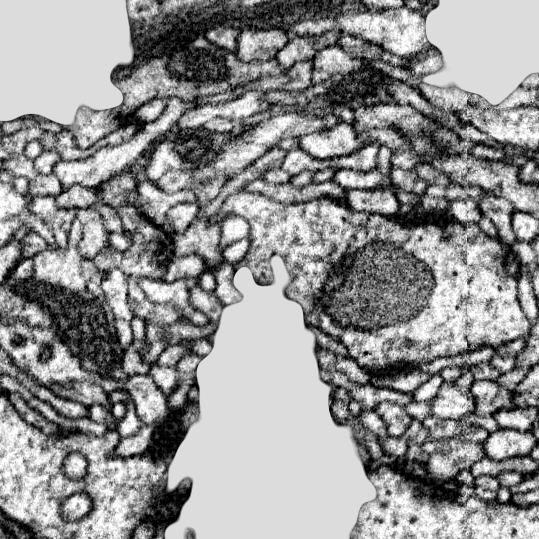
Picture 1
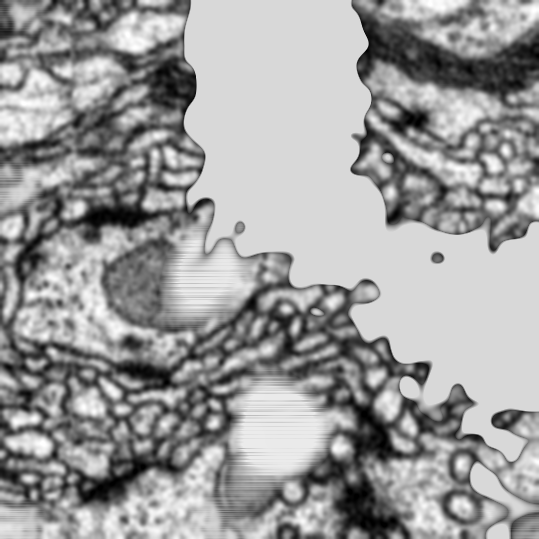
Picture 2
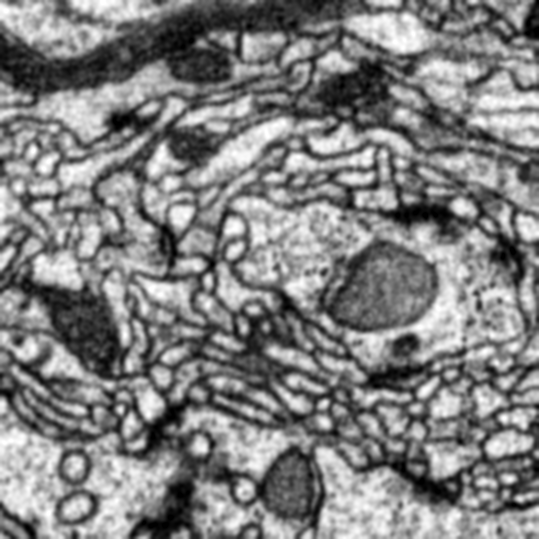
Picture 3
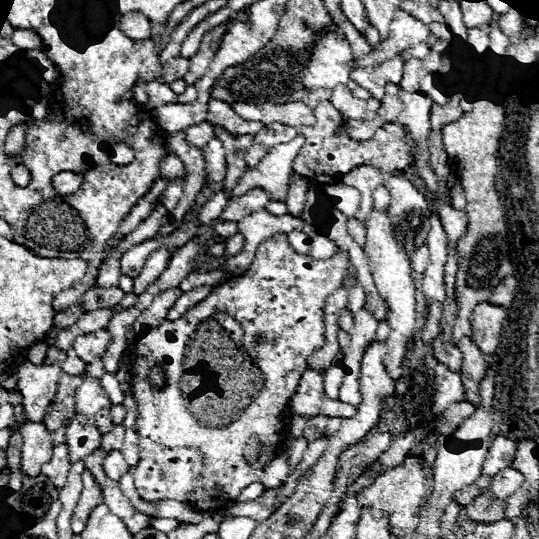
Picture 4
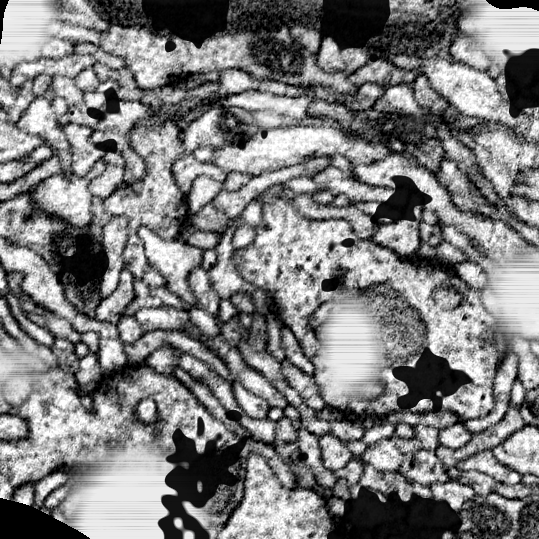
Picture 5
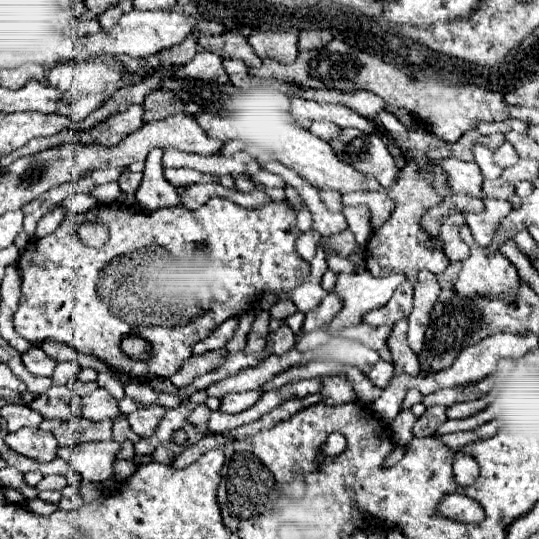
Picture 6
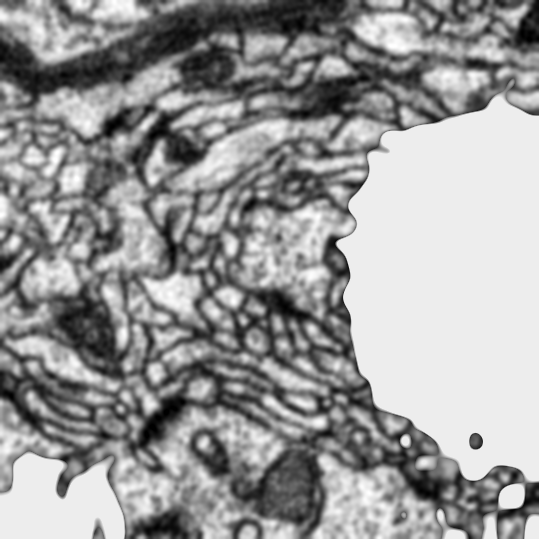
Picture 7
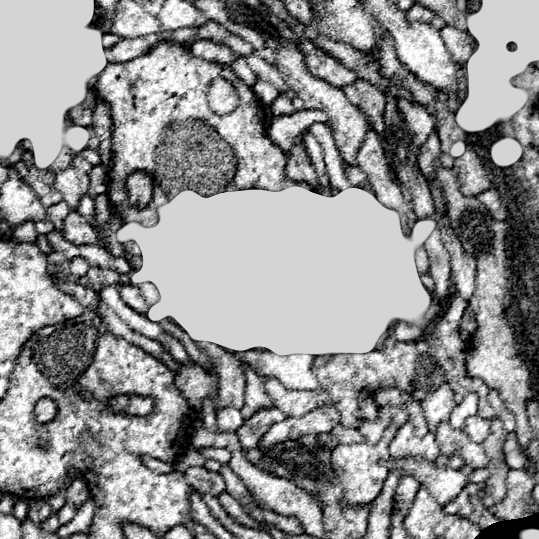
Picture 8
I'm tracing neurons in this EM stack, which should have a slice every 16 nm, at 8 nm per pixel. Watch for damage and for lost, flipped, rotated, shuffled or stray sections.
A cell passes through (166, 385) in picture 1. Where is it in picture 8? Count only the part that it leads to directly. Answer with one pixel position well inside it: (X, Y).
(228, 419)

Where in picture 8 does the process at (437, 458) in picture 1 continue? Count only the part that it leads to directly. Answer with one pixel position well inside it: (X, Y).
(17, 203)

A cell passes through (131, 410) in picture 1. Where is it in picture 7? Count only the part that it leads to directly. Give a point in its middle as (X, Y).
(138, 426)

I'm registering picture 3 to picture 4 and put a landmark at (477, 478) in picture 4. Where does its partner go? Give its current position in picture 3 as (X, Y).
(410, 11)

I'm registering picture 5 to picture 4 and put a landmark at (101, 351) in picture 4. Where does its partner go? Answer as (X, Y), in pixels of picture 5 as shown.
(341, 443)

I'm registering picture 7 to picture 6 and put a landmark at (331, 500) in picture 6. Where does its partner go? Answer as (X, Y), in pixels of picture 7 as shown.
(207, 500)

